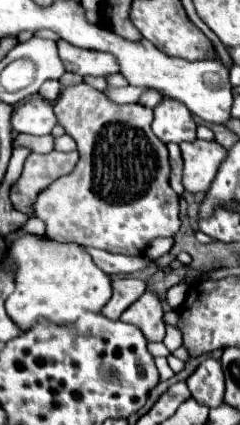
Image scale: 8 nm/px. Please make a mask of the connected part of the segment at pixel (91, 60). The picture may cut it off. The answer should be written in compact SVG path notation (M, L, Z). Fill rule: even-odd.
M64 39L58 41L58 51L60 59L64 63L66 71L78 73L78 75L108 75L118 71L118 63L110 53L102 51L92 51L92 49L82 49L66 43Z

